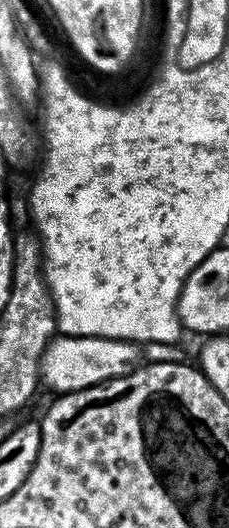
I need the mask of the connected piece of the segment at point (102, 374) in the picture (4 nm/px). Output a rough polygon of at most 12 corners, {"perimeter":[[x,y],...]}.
{"perimeter":[[62,335],[38,365],[40,383],[82,391],[138,370],[139,344]]}

